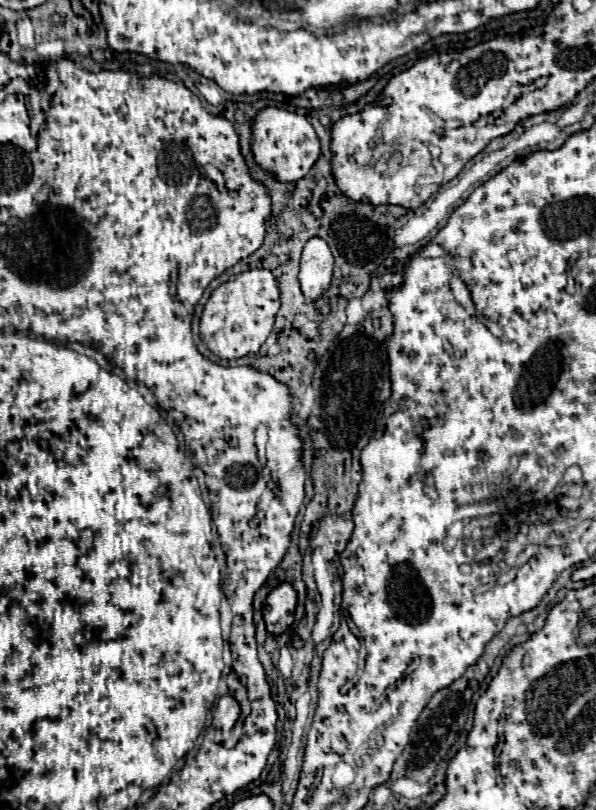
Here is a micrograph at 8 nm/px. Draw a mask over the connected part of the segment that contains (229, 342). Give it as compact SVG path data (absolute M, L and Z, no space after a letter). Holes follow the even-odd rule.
M253 268L236 275L230 285L218 287L208 299L208 313L204 309L200 319L200 331L208 345L208 349L222 359L236 359L260 349L266 337L272 333L274 317L280 309L280 293L278 281L270 269ZM210 301L224 303L218 307L210 307Z

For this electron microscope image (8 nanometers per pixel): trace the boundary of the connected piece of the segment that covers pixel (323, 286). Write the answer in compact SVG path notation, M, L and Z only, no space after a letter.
M312 237L304 245L300 261L300 285L308 299L318 299L330 285L334 257L322 237Z

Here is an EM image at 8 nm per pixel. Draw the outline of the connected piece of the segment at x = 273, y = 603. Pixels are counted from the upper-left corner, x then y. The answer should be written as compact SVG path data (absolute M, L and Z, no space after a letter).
M280 583L270 591L264 603L264 621L270 635L282 635L294 623L296 589L290 583Z

